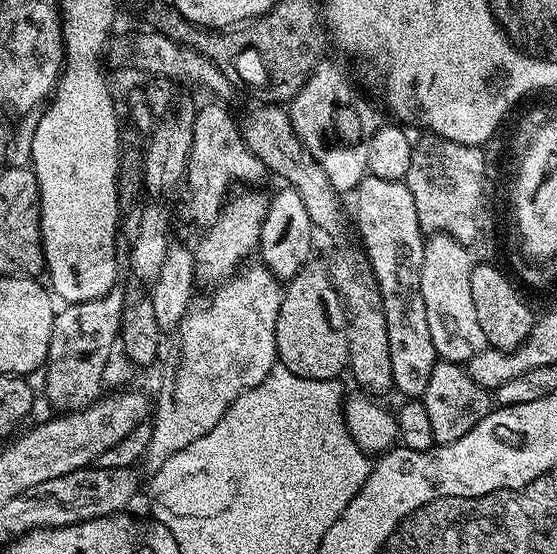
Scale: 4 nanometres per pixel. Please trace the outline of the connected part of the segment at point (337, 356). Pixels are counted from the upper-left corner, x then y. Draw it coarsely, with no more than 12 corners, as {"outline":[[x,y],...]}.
{"outline":[[329,269],[283,285],[276,355],[335,380],[348,366],[348,313]]}

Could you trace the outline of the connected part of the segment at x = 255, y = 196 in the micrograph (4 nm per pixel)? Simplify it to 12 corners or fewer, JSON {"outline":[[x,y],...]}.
{"outline":[[240,192],[194,244],[196,275],[219,285],[260,247],[269,197]]}

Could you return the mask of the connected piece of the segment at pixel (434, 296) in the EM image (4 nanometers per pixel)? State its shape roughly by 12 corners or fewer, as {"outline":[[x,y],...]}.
{"outline":[[424,241],[420,293],[437,357],[467,365],[488,347],[474,310],[474,256]]}

